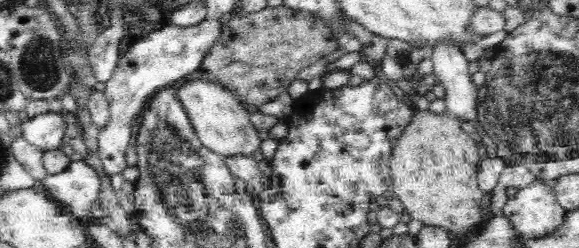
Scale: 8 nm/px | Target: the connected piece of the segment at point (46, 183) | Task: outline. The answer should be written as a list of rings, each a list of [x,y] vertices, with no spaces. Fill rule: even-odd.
[[[83,159],[72,161],[61,174],[48,175],[38,183],[73,218],[89,219],[91,206],[98,199],[101,179]]]

